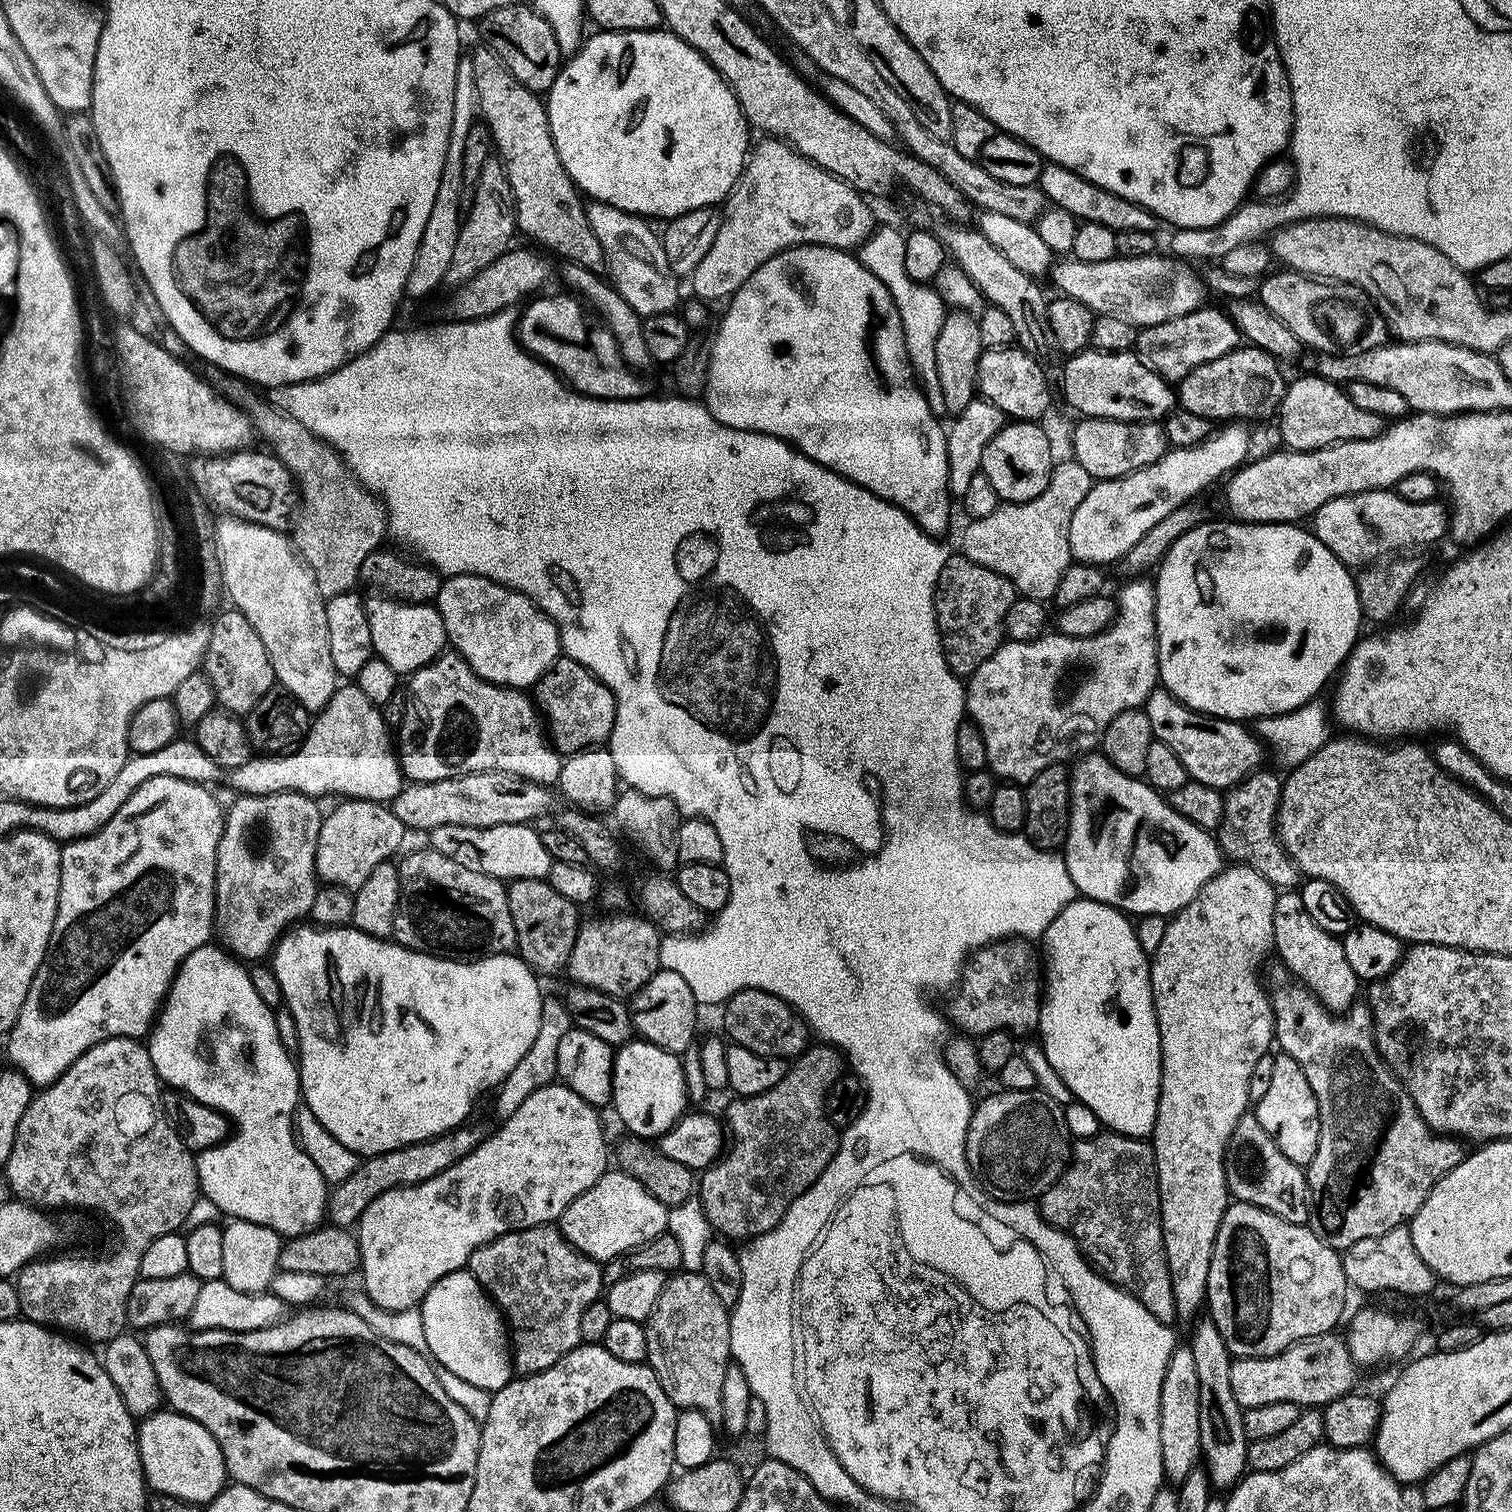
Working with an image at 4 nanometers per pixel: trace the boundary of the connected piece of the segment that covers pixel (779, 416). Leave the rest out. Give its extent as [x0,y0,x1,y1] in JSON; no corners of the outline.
[706,244,952,538]

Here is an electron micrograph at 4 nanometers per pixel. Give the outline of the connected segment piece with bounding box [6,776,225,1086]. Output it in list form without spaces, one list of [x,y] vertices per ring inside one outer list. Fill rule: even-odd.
[[[169,776],[150,778],[150,782],[142,782],[142,786],[138,786],[130,798],[126,798],[122,810],[118,810],[118,814],[114,814],[114,818],[110,818],[102,830],[81,840],[69,840],[61,847],[58,914],[50,934],[48,952],[44,955],[42,966],[38,966],[38,974],[34,974],[34,982],[26,994],[26,1002],[18,1014],[16,1024],[6,1036],[8,1056],[16,1063],[13,1064],[15,1071],[22,1073],[29,1084],[53,1084],[82,1053],[112,1036],[144,1038],[149,1035],[180,964],[187,956],[194,954],[194,950],[213,939],[216,922],[216,855],[224,829],[224,813],[225,810],[220,808],[213,793],[205,785]]]

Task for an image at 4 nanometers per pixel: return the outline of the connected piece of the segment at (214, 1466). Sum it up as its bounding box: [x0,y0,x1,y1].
[136,1410,226,1506]

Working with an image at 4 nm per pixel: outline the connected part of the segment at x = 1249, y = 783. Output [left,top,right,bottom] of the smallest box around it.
[1218,770,1302,890]

